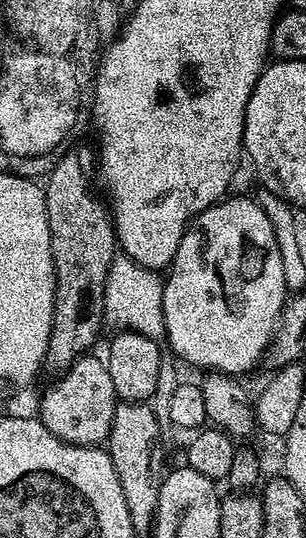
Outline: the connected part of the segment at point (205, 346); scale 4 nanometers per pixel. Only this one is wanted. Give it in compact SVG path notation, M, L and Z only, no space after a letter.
M223 198L214 206L209 207L207 211L201 211L190 226L186 228L184 237L180 241L180 249L176 249L176 257L168 268L170 276L167 274L162 284L164 289L164 325L166 326L164 339L165 342L170 342L171 349L184 362L191 363L194 367L206 367L202 369L210 373L242 377L245 371L250 371L257 363L261 364L263 362L266 348L270 346L270 341L274 337L274 329L278 326L279 319L282 318L282 309L286 306L288 298L288 288L284 265L280 262L276 233L272 229L271 212L269 210L265 211L254 199L230 198Z

